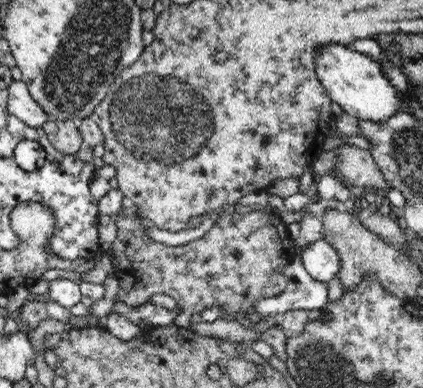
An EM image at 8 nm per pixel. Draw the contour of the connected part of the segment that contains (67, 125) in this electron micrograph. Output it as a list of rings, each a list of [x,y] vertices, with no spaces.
[[[50,119],[43,124],[44,133],[52,146],[64,155],[77,154],[83,144],[82,135],[73,121]]]

